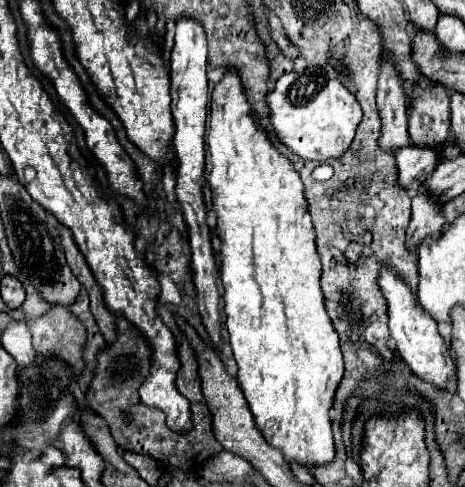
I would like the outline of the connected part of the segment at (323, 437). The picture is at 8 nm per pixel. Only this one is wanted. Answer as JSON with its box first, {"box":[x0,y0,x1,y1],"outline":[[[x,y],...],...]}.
{"box":[207,69,343,467],"outline":[[[227,69],[223,79],[215,83],[213,93],[211,93],[211,115],[209,115],[209,135],[207,135],[207,145],[211,149],[211,159],[213,159],[213,169],[209,173],[209,185],[213,191],[213,213],[217,215],[217,235],[221,239],[221,283],[223,283],[223,301],[225,301],[225,315],[227,315],[227,331],[229,331],[229,345],[233,351],[233,357],[237,361],[237,381],[239,387],[249,403],[249,409],[255,417],[255,423],[263,437],[267,439],[269,445],[277,447],[283,457],[289,463],[299,463],[303,467],[313,467],[313,465],[323,465],[329,463],[335,457],[335,445],[333,445],[333,431],[331,431],[331,417],[329,409],[333,407],[333,395],[337,391],[337,385],[343,377],[343,355],[339,349],[339,339],[335,329],[331,327],[331,319],[325,311],[323,305],[323,293],[321,293],[321,261],[317,255],[317,243],[315,243],[315,231],[313,231],[313,221],[309,215],[309,205],[303,193],[303,183],[299,173],[295,171],[293,163],[277,151],[277,147],[269,141],[267,131],[261,127],[261,123],[255,119],[251,111],[251,103],[245,99],[245,89],[241,87],[241,77],[237,71]]]}

